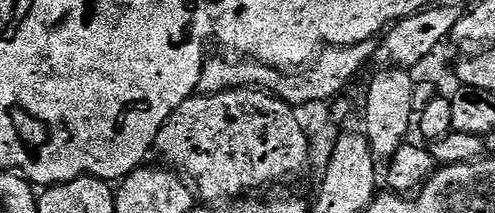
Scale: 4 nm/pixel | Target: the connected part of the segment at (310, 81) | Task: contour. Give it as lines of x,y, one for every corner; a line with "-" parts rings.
373,42
357,43
351,47
326,47
317,56
313,66
301,73
283,73
281,70
265,67
263,63
253,61
225,63
222,59
210,57
202,66
197,94
215,95
231,87
257,87
269,91
271,95
279,95
282,100
291,105
322,102
325,104
345,92
342,90
361,73
362,66
373,60
375,50
376,47

